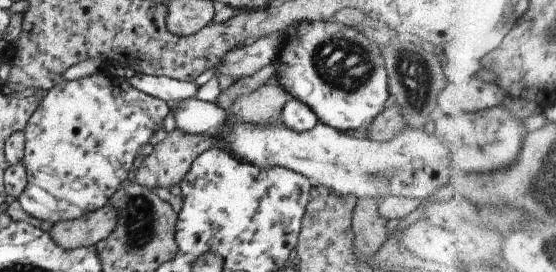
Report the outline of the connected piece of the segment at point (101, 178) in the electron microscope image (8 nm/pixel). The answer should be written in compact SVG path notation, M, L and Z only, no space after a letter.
M100 73L77 80L62 80L46 97L23 129L25 154L22 159L27 169L27 184L17 197L22 209L44 221L73 220L104 207L113 193L130 175L132 163L142 145L150 143L156 129L168 115L171 103L145 94L132 87L125 78Z

